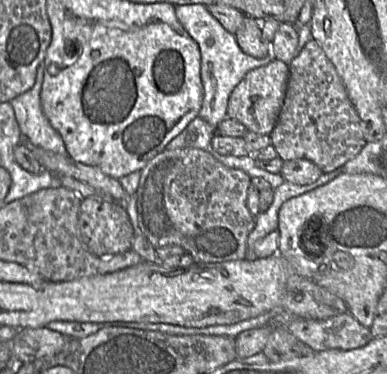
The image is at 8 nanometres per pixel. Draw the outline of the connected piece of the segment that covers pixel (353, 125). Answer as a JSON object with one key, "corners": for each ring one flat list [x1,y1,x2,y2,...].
{"corners":[[310,39,288,64,285,98,274,129,271,145,283,161,308,159,323,173,342,167,367,143,365,124,351,103,335,66,315,39]]}

